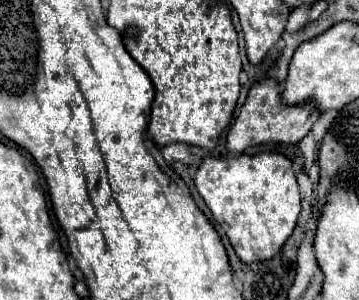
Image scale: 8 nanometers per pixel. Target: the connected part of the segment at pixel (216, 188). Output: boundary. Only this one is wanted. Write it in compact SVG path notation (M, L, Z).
M264 152L256 156L204 158L194 184L242 262L270 260L292 236L300 212L300 192L292 162L286 156Z

